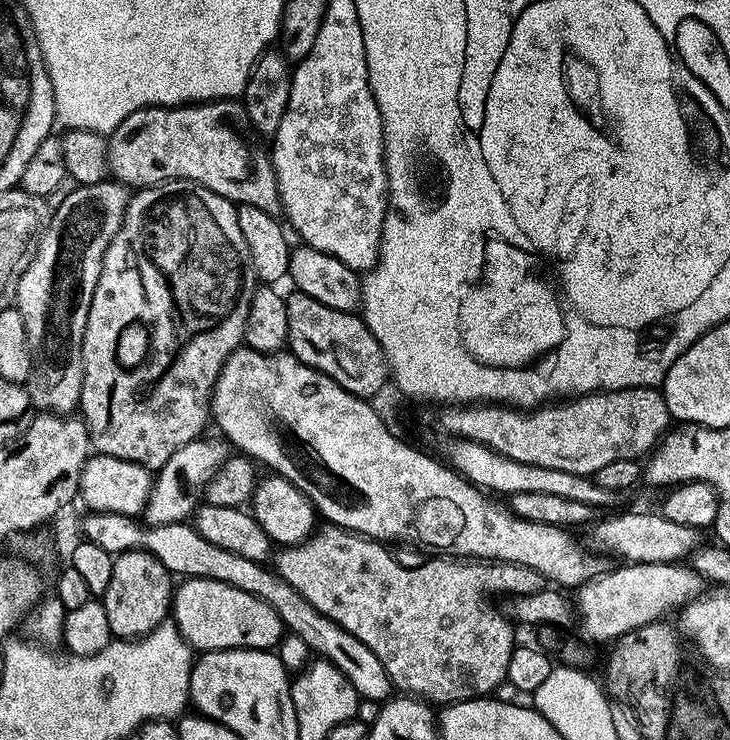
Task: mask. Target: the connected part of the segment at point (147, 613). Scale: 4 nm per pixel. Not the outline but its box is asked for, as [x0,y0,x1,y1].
[102,548,174,640]

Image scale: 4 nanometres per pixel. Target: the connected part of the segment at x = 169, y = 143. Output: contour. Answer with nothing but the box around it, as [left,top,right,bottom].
[107,98,282,217]

